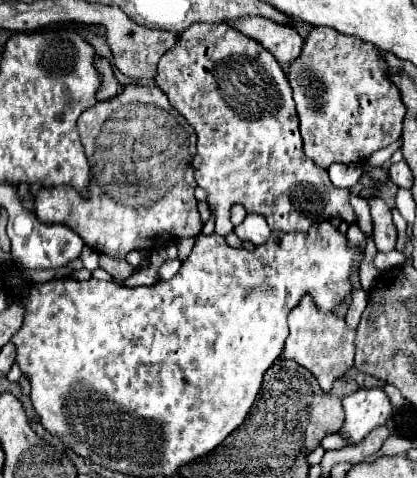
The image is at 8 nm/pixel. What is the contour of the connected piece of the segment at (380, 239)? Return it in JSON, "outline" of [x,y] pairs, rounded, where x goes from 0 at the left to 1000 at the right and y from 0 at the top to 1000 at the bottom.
{"outline":[[[885,414],[880,427],[885,427],[885,439],[890,439],[890,456],[894,456],[894,502],[899,502],[904,523],[914,523],[914,527],[942,523],[952,481],[938,464],[933,431],[914,414]]]}

